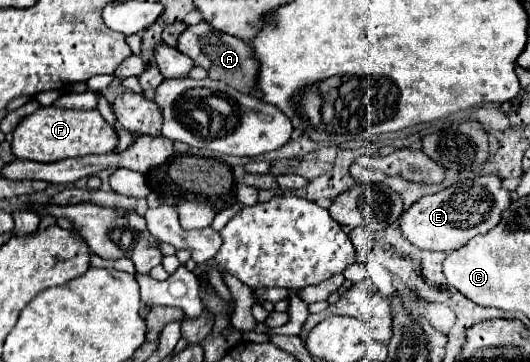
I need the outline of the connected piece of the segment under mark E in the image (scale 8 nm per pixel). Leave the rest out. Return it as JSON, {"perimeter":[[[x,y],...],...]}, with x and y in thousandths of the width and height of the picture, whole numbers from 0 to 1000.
{"perimeter":[[[908,483],[783,555],[783,566],[757,594],[757,638],[791,688],[855,699],[889,655],[923,644],[945,610],[945,594],[960,577],[964,555],[964,528],[949,517],[938,483]]]}

